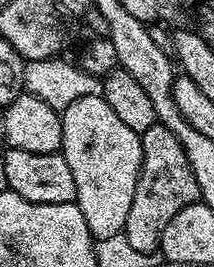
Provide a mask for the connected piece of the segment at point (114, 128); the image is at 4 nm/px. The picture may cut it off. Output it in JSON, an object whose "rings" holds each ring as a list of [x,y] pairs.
{"rings":[[[102,94],[81,97],[61,112],[63,116],[63,150],[61,154],[73,169],[73,181],[77,184],[75,202],[89,225],[96,240],[123,234],[123,226],[129,217],[129,205],[133,205],[133,193],[137,189],[139,171],[143,167],[143,141],[140,132],[129,129],[113,109],[104,101]]]}

